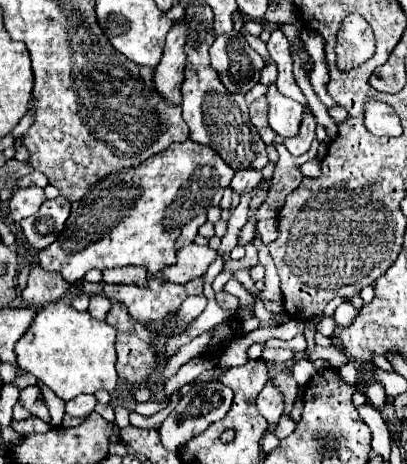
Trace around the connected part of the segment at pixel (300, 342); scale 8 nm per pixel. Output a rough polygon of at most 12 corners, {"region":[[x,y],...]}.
{"region":[[302,333],[289,341],[270,339],[266,348],[283,348],[296,352],[307,349]]}

